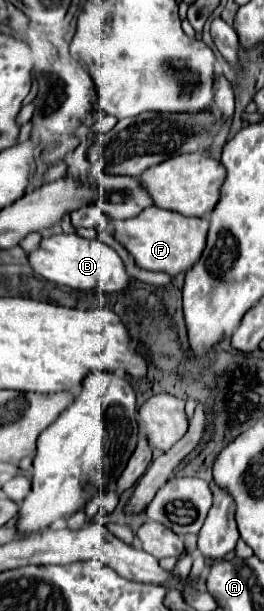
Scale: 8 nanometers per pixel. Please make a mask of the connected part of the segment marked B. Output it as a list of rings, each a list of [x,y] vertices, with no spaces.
[[[76,233],[50,235],[50,237],[42,237],[40,245],[32,253],[26,253],[26,257],[28,257],[30,267],[38,275],[58,285],[66,285],[72,289],[98,287],[108,293],[128,287],[128,275],[124,271],[124,263],[120,261],[118,253],[110,245],[98,239],[84,239],[84,237],[78,237]]]

